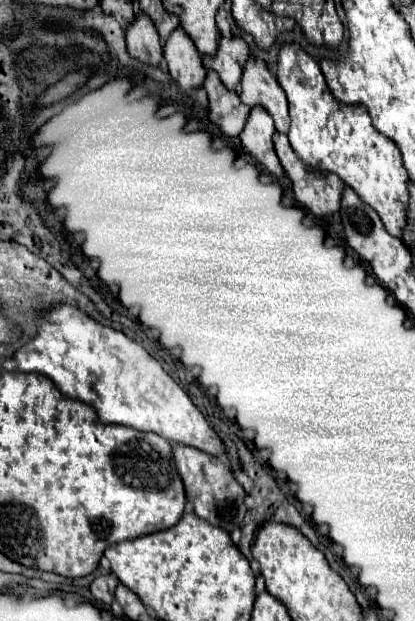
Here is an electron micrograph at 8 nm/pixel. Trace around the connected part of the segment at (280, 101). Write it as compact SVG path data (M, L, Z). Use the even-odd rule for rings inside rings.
M250 57L244 75L242 75L242 93L240 99L244 105L252 107L264 107L270 117L276 123L278 133L288 133L290 129L290 115L288 115L288 103L282 87L278 85L276 77L268 71L266 63L260 59Z

